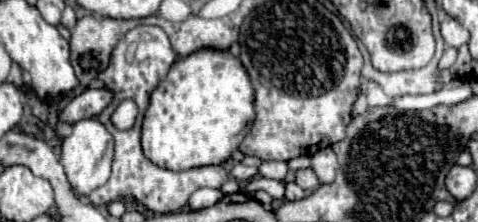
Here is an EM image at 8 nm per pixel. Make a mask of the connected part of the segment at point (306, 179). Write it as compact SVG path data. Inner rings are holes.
M307 168L307 170L297 170L297 172L295 172L295 182L297 182L303 190L315 190L315 188L321 186L319 178L315 176L315 172L313 172L311 168Z

